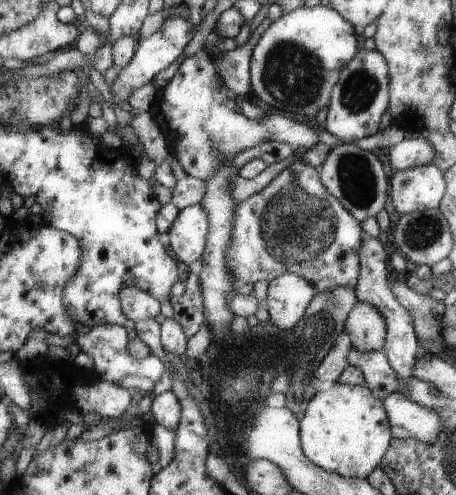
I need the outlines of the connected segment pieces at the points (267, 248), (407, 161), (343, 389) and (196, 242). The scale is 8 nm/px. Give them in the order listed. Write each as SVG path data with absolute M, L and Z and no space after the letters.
M291 161L262 190L237 203L232 225L230 248L226 250L226 266L236 286L273 281L283 273L306 278L315 286L316 293L330 291L335 287L353 288L359 282L361 227L339 201L323 188L318 169L301 161Z
M421 136L415 139L402 139L389 148L389 164L395 171L408 169L417 165L426 165L435 158L435 146L429 139Z
M335 381L321 387L310 398L298 425L300 447L307 460L327 472L347 478L366 479L386 454L391 440L382 400L373 398L364 384L351 386Z
M197 203L182 208L166 232L172 256L186 266L199 263L208 236L208 216Z

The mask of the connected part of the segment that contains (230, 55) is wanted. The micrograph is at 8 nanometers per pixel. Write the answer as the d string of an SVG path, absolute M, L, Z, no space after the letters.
M264 17L261 23L251 30L251 37L239 48L235 48L224 53L215 53L212 58L215 70L222 79L223 84L234 90L235 94L247 96L250 88L249 59L252 48L260 35L270 25L270 21Z

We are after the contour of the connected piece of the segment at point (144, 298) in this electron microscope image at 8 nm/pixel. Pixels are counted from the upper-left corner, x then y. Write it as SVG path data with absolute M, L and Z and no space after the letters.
M121 285L118 292L120 307L127 319L153 319L159 314L160 302L148 292L133 285Z

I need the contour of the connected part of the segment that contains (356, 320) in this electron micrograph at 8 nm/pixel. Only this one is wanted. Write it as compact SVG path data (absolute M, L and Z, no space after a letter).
M357 301L346 318L344 329L355 350L362 353L382 350L385 321L370 304Z

